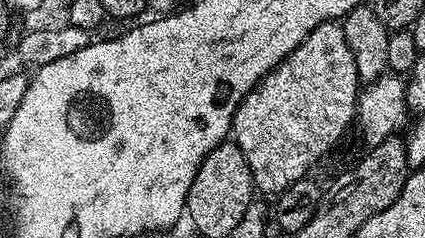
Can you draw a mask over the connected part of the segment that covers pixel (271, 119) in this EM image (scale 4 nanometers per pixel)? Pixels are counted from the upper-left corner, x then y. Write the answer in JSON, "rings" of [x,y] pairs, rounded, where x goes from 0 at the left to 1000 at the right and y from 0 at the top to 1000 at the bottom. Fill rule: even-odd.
{"rings":[[[781,92],[739,118],[689,227],[671,239],[584,403],[572,408],[544,504],[541,567],[584,681],[602,794],[612,811],[654,815],[689,782],[689,765],[715,752],[729,727],[722,718],[814,563],[816,534],[838,517],[847,382],[840,269],[805,97]]]}

